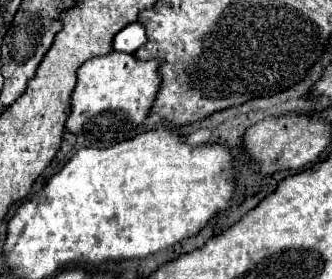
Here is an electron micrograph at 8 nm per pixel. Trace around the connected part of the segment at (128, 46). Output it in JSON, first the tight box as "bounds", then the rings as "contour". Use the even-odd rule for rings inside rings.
{"bounds":[113,23,147,53],"contour":[[[131,23],[121,33],[115,35],[115,39],[113,39],[113,51],[135,53],[145,41],[147,41],[145,29],[139,23]]]}

